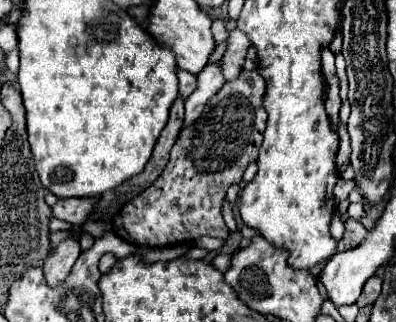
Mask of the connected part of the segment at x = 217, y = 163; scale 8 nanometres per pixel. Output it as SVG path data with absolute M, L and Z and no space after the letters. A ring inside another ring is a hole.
M244 70L240 78L226 82L206 104L204 114L192 124L184 126L174 148L170 160L162 172L162 176L146 188L140 196L130 200L112 220L114 234L124 242L138 242L148 246L170 246L178 242L198 240L202 236L214 236L226 240L230 236L224 218L222 218L222 204L226 190L232 184L242 182L242 174L250 162L256 162L258 150L262 144L262 134L266 128L266 110L262 106L266 92L266 82L258 70Z

